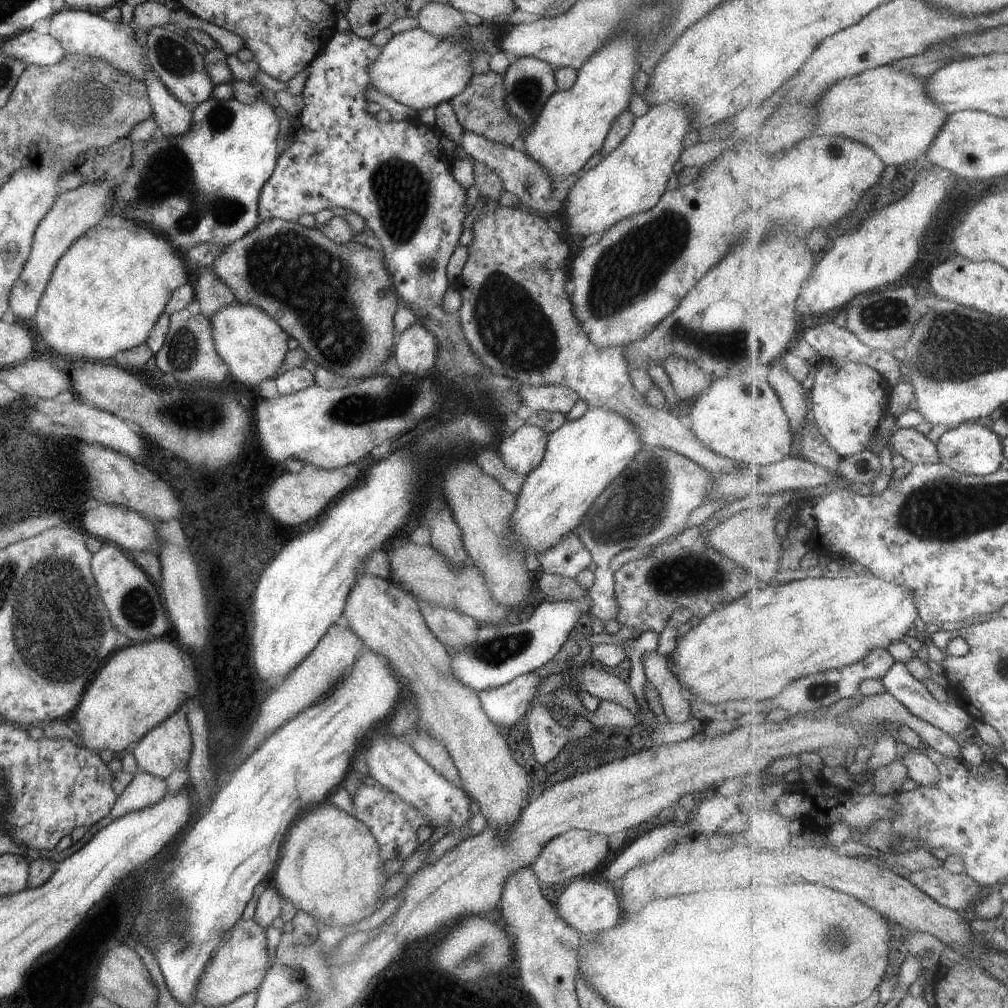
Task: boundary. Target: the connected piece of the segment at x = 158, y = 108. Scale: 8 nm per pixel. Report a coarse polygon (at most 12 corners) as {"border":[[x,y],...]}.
{"border":[[155,71],[144,83],[157,133],[190,129],[192,112],[165,88]]}

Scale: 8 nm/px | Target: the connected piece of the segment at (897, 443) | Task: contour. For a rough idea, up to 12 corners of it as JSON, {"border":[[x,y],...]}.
{"border":[[911,427],[894,429],[887,444],[913,466],[941,462],[936,443]]}

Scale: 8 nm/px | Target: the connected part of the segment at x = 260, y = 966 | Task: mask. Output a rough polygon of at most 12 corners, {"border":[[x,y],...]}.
{"border":[[238,920],[200,974],[194,1002],[257,990],[271,968],[263,928]]}

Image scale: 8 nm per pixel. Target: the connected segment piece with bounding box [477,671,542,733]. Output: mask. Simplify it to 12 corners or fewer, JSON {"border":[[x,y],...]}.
{"border":[[526,672],[477,692],[504,733],[522,721],[542,678]]}

